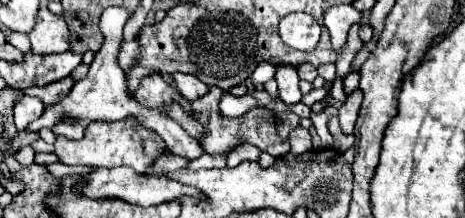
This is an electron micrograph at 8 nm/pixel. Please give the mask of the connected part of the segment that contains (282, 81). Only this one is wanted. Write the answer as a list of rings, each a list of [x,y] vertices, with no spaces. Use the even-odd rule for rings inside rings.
[[[278,66],[276,68],[276,82],[278,82],[278,96],[280,100],[284,100],[286,104],[296,104],[300,102],[302,94],[298,90],[298,74],[296,68],[292,66]]]

